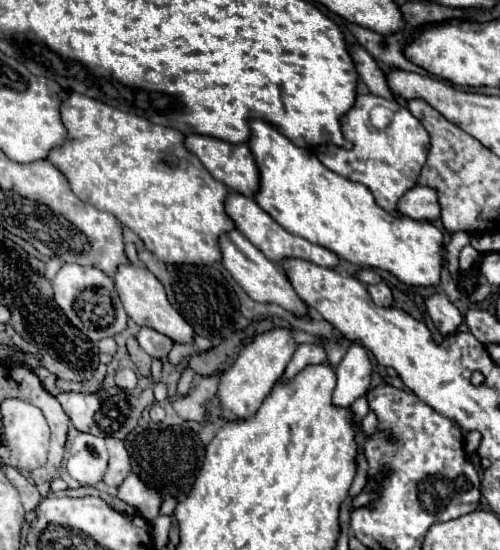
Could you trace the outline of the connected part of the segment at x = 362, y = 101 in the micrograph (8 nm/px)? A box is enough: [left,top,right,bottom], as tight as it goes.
[313,93,429,217]

